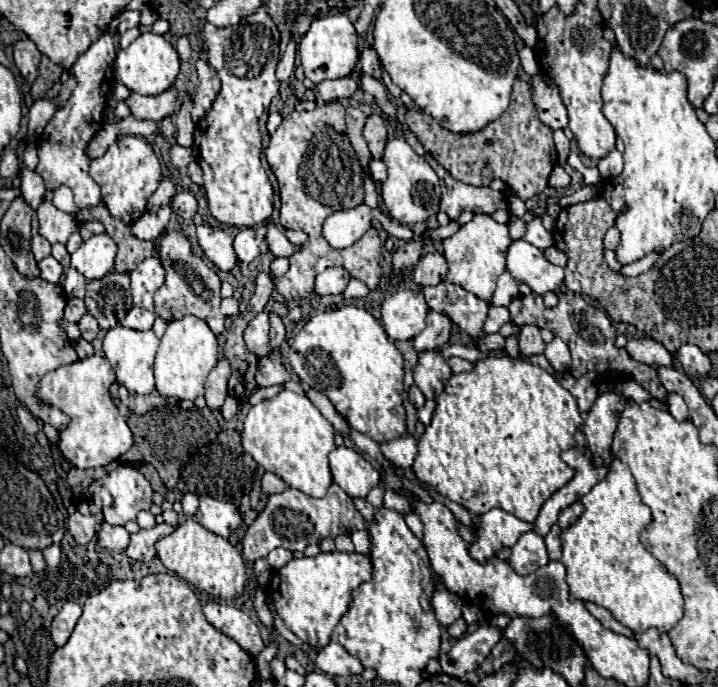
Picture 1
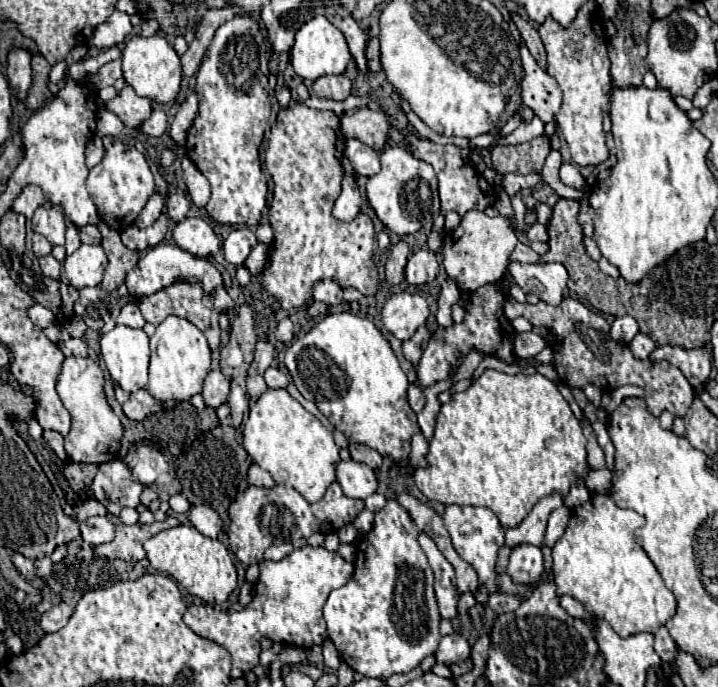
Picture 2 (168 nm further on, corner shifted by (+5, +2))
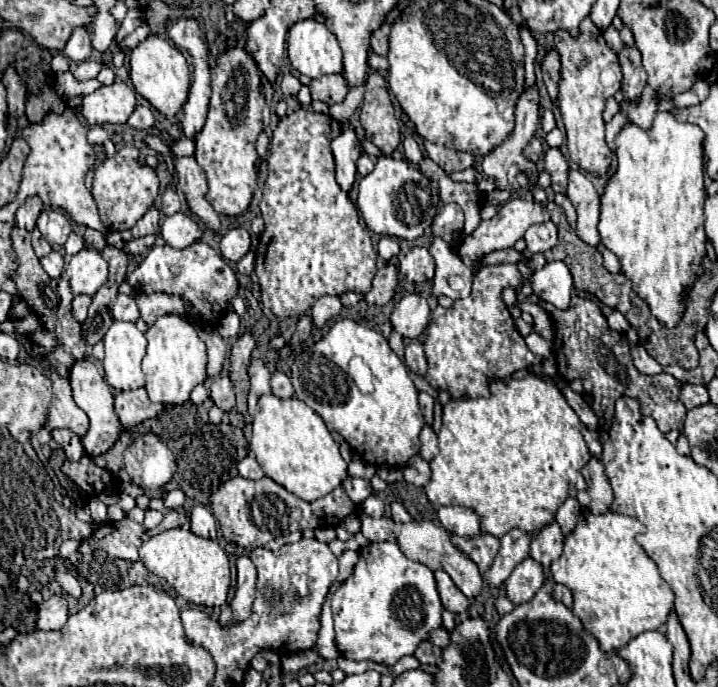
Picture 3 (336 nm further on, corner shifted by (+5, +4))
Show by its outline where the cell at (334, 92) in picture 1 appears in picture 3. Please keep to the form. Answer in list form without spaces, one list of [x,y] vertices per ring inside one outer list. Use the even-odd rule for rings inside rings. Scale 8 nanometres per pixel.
[[[331,74],[331,76],[315,78],[315,80],[311,80],[309,88],[311,88],[313,100],[327,102],[329,106],[337,104],[337,102],[343,102],[343,98],[349,92],[347,82],[345,82],[345,78],[341,74]]]

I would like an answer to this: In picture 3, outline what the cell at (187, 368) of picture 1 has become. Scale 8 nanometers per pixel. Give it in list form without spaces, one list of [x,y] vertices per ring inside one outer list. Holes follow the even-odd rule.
[[[165,314],[157,318],[153,326],[145,332],[147,338],[147,354],[143,358],[143,374],[147,378],[145,390],[149,394],[151,402],[159,404],[183,404],[189,400],[191,390],[197,384],[203,384],[207,380],[205,376],[205,344],[197,336],[197,330],[191,322],[179,318],[177,314]]]

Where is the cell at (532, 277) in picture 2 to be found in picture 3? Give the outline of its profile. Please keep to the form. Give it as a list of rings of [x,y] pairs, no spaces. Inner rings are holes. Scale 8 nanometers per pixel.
[[[547,262],[541,270],[533,272],[529,282],[533,286],[533,294],[537,294],[541,300],[553,304],[559,310],[569,308],[573,278],[563,262]]]

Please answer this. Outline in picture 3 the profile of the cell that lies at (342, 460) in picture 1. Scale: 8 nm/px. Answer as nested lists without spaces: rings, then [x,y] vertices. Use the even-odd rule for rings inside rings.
[[[349,476],[349,478],[343,482],[343,488],[345,488],[347,496],[349,496],[355,504],[361,504],[367,496],[373,494],[369,480],[363,480],[363,478],[351,478],[351,476]]]

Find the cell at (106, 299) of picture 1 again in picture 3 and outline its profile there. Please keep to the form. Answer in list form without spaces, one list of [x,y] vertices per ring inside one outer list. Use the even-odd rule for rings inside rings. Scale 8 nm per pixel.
[[[83,294],[81,296],[75,296],[75,300],[73,300],[73,318],[77,322],[83,322],[87,318],[89,304],[91,304],[91,298],[89,296],[83,296]]]

